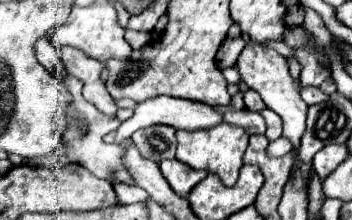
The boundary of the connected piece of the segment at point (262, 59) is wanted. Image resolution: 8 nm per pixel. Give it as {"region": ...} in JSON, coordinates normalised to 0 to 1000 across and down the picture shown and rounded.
{"region":[[[707,191],[690,218],[690,236],[679,245],[673,318],[679,318],[685,355],[696,364],[696,382],[707,400],[719,400],[724,418],[736,418],[736,436],[753,464],[753,482],[798,527],[798,545],[804,545],[804,609],[798,618],[815,627],[832,655],[832,700],[838,700],[838,745],[827,764],[827,800],[821,800],[821,818],[832,818],[838,782],[849,773],[849,745],[855,745],[855,727],[849,727],[849,664],[855,664],[855,618],[866,600],[872,473],[855,455],[849,409],[832,382],[832,355],[827,355],[821,309],[815,309],[815,273],[798,245],[787,245],[781,227],[770,227],[770,218],[747,218],[730,191]]]}

